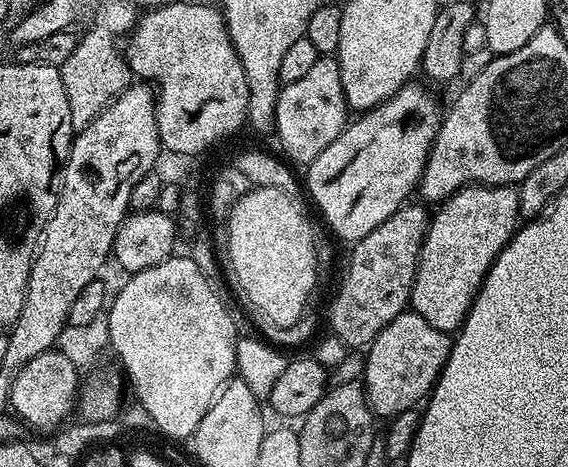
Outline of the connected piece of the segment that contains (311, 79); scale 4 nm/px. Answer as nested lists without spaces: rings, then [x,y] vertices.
[[[321,55],[313,68],[297,83],[283,85],[279,90],[275,108],[273,133],[279,136],[279,145],[284,149],[286,160],[291,163],[310,163],[341,135],[349,124],[349,110],[345,91],[341,87],[341,71],[338,60],[331,55]]]

